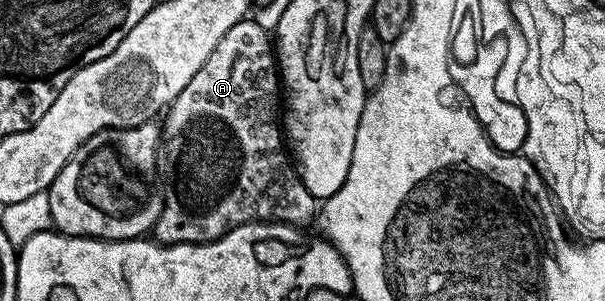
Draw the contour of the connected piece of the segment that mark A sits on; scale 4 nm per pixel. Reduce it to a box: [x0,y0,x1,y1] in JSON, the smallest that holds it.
[154,17,318,245]

